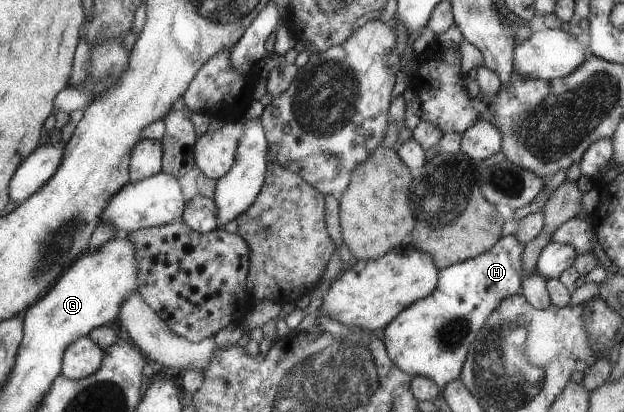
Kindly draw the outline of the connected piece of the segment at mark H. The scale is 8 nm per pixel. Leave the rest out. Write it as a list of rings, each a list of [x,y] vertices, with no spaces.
[[[509,234],[498,238],[498,241],[492,247],[483,251],[480,255],[438,269],[438,282],[436,282],[434,291],[406,306],[383,329],[384,347],[396,367],[409,376],[430,378],[440,389],[448,382],[458,378],[470,345],[475,341],[476,334],[485,322],[487,315],[504,298],[520,292],[520,284],[524,276],[522,262],[524,246],[525,244],[520,243],[516,236]]]

